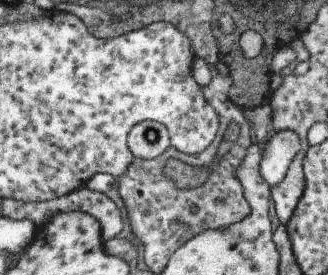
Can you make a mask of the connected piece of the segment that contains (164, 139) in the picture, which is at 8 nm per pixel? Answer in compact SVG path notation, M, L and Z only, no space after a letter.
M143 121L131 129L128 145L137 159L156 159L172 146L172 140L163 123Z

